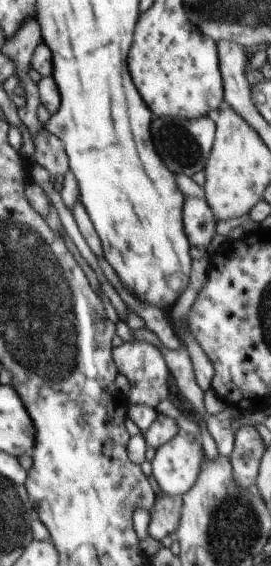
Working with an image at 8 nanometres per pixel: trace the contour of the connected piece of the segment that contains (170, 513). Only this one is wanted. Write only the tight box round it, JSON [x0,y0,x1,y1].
[148,495,179,541]

